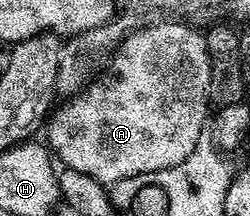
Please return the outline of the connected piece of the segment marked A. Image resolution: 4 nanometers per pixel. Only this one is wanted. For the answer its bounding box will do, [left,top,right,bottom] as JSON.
[48,19,210,187]

